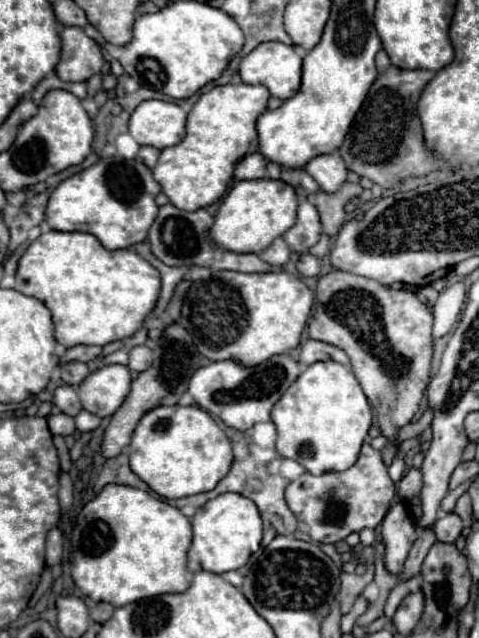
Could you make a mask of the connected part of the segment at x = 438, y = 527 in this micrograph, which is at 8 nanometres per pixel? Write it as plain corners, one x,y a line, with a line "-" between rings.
455,512
441,514
439,520
433,524
433,530
439,542
455,542
463,530
463,522

